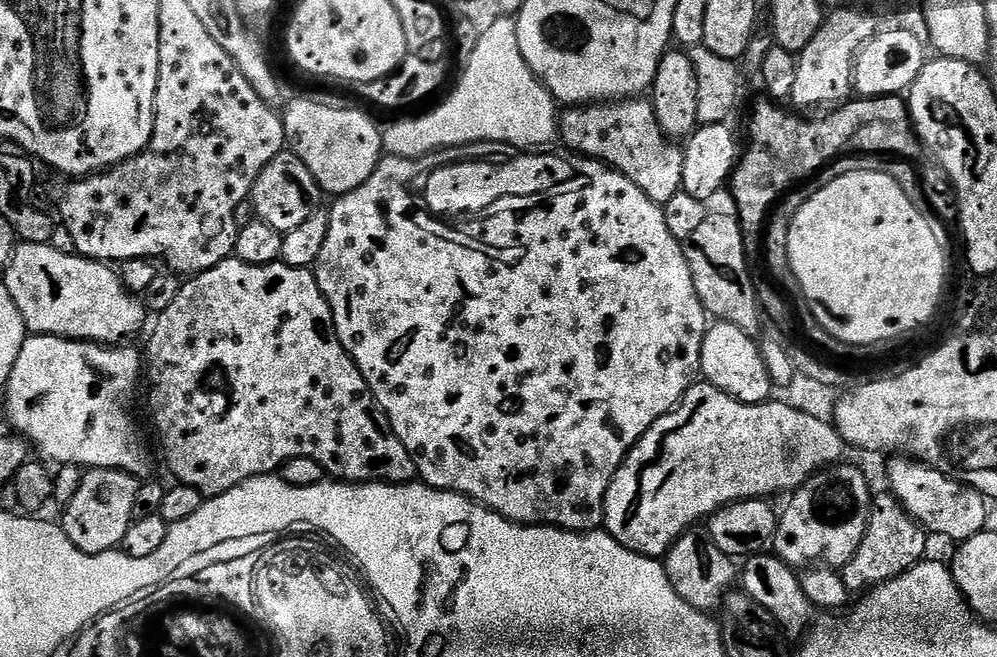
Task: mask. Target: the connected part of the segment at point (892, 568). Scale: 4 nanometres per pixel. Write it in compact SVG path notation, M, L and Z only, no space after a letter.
M877 491L872 498L872 512L868 515L866 534L849 564L845 564L842 575L849 593L863 593L877 584L885 584L910 570L925 559L929 533L908 513L900 501L887 491Z

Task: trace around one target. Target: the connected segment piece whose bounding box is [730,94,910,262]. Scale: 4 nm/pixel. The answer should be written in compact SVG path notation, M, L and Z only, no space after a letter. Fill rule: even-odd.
M903 95L895 96L870 96L867 98L852 98L839 105L829 116L821 120L799 120L791 111L783 112L775 103L756 104L748 116L748 145L743 145L738 156L735 172L732 174L730 189L732 200L736 203L734 215L740 222L740 229L744 232L744 253L749 261L756 262L762 256L762 233L770 219L774 205L793 186L804 182L807 176L815 177L817 173L828 167L841 155L843 148L851 145L854 134L862 126L870 126L870 122L905 122L909 119L908 102Z

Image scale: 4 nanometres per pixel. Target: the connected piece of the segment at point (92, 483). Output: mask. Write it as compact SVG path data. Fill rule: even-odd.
M94 468L85 471L78 494L63 509L62 527L70 542L80 552L97 556L100 552L119 549L126 530L132 525L134 514L134 494L138 494L140 484L137 477L129 472L113 468Z

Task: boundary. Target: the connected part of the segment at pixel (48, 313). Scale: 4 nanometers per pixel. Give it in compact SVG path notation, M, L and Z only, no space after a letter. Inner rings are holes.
M17 243L12 251L8 269L2 274L2 282L8 287L14 306L22 314L29 333L38 336L60 336L63 340L87 340L90 344L120 346L144 324L144 308L137 297L127 292L120 281L119 271L115 267L98 260L89 260L87 256L63 253L52 243Z

